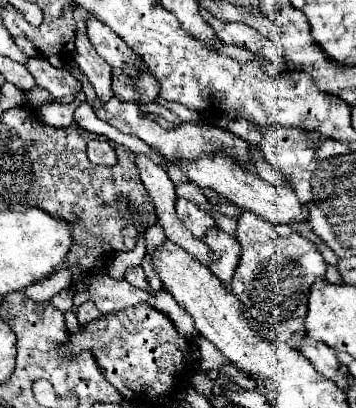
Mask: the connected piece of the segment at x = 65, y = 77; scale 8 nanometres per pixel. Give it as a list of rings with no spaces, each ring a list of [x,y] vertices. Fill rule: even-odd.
[[[44,57],[28,59],[26,69],[34,75],[36,85],[44,87],[54,99],[70,97],[82,91],[82,81],[76,79],[68,69],[52,67]]]

